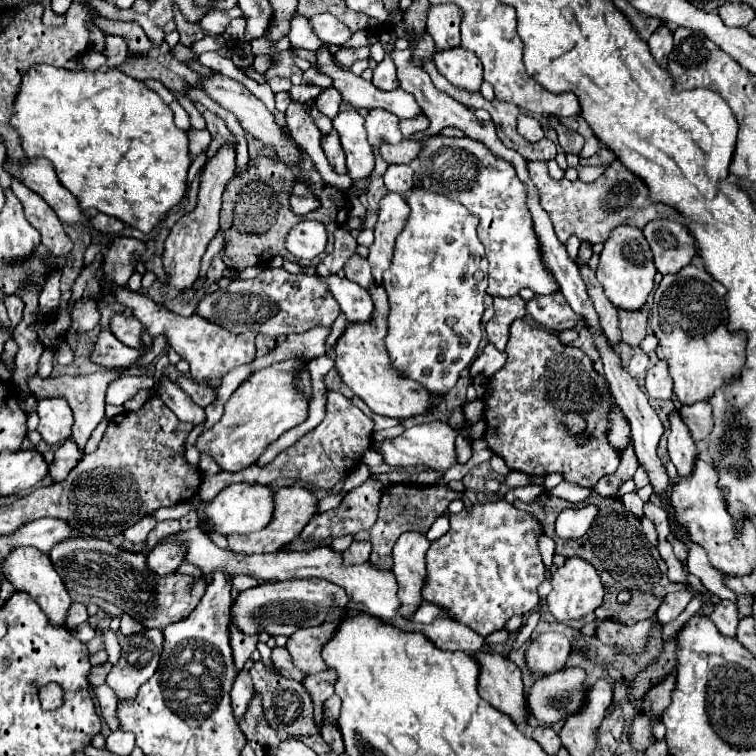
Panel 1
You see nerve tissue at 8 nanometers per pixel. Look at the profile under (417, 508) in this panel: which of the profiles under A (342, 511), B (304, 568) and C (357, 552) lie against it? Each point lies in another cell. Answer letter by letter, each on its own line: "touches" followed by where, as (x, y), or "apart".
A: touches (377, 514)
B: touches (377, 566)
C: touches (369, 543)

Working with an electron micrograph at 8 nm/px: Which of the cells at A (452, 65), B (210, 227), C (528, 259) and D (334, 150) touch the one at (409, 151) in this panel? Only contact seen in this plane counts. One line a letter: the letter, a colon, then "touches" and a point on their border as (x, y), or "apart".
A: apart
B: apart
C: touches (419, 149)
D: apart

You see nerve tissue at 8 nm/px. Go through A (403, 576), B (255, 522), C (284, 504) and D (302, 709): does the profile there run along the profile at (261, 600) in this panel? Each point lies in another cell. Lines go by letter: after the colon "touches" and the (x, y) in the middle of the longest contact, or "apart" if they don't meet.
A: apart
B: apart
C: apart
D: apart

